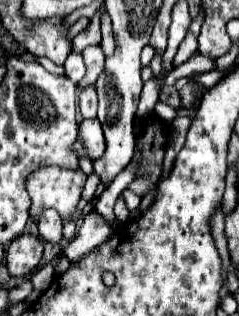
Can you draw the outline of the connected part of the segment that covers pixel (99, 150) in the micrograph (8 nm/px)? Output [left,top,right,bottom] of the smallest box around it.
[79,120,103,160]

